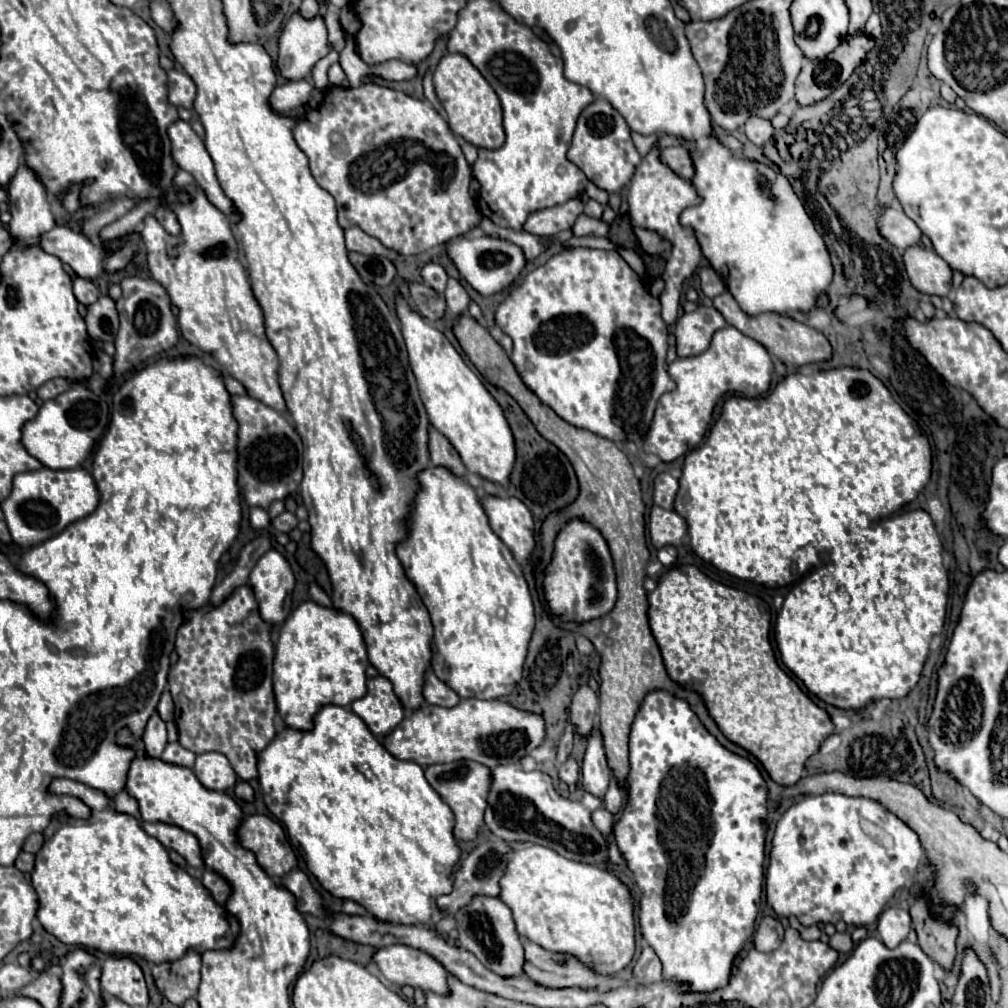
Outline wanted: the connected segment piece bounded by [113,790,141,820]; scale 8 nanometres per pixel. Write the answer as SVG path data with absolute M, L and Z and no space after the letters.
M121 792L121 794L117 794L115 796L115 800L113 800L113 804L115 804L115 812L121 812L121 814L131 814L133 818L137 818L137 820L141 820L139 816L139 804L137 804L137 800L135 798L131 798L131 794L129 792Z

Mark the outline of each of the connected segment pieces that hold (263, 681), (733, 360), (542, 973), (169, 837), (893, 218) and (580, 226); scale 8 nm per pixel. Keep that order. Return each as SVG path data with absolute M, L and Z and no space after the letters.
M241 586L237 588L221 606L217 608L211 608L211 606L205 606L201 610L193 610L193 612L187 612L185 616L185 622L181 624L179 628L179 642L175 640L175 652L177 652L177 646L179 646L179 660L177 664L171 668L168 675L168 690L171 693L173 702L175 702L175 724L177 724L177 732L179 732L179 744L195 754L203 754L203 752L221 752L221 754L227 754L227 760L231 762L235 774L241 778L241 780L253 780L259 776L259 754L267 748L267 744L275 738L277 734L277 706L275 706L275 698L273 698L273 632L271 632L271 626L265 624L261 618L259 618L259 612L257 612L257 602L255 602L255 596L251 592L249 586Z
M721 328L713 334L711 346L691 358L677 358L669 364L669 376L677 382L677 390L661 396L651 430L645 438L645 452L657 454L661 460L671 462L691 448L695 448L713 420L717 402L729 392L737 390L747 398L759 398L769 392L773 374L773 360L763 344L741 334L737 328Z
M525 940L525 976L547 988L585 988L585 990L611 990L623 986L621 980L599 976L577 958L569 954L553 954L529 940Z
M141 822L141 826L149 836L157 838L165 848L173 848L175 852L179 852L189 866L205 870L199 840L191 832L165 822Z
M887 208L879 218L879 232L897 248L909 248L921 242L921 228L901 210Z
M581 214L573 226L575 236L607 236L609 226L597 218Z

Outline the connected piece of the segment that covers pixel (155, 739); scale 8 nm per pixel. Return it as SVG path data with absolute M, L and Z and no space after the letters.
M155 712L147 724L147 730L143 734L143 750L149 758L159 758L163 748L167 744L167 730L165 730L165 722L159 718L159 714Z

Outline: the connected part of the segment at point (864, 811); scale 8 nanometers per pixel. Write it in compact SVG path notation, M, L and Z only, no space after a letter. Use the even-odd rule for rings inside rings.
M843 794L809 796L791 806L777 824L771 862L765 874L767 902L775 910L777 918L795 916L803 926L827 922L837 924L837 920L843 920L849 928L869 926L877 922L877 916L883 912L885 904L899 888L905 886L907 880L917 880L921 858L923 848L919 836L881 804ZM865 826L871 826L873 834L865 830Z

